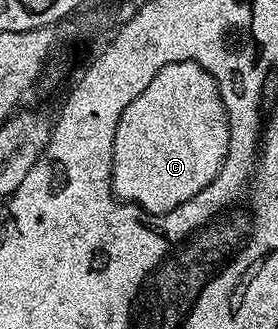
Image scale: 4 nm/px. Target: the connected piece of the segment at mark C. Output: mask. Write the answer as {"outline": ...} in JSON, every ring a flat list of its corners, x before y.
{"outline":[[188,60,167,63,122,112,114,132,111,188,124,203,136,204,155,215,168,213,195,197,219,173,227,156,229,140,227,112,212,75]]}

